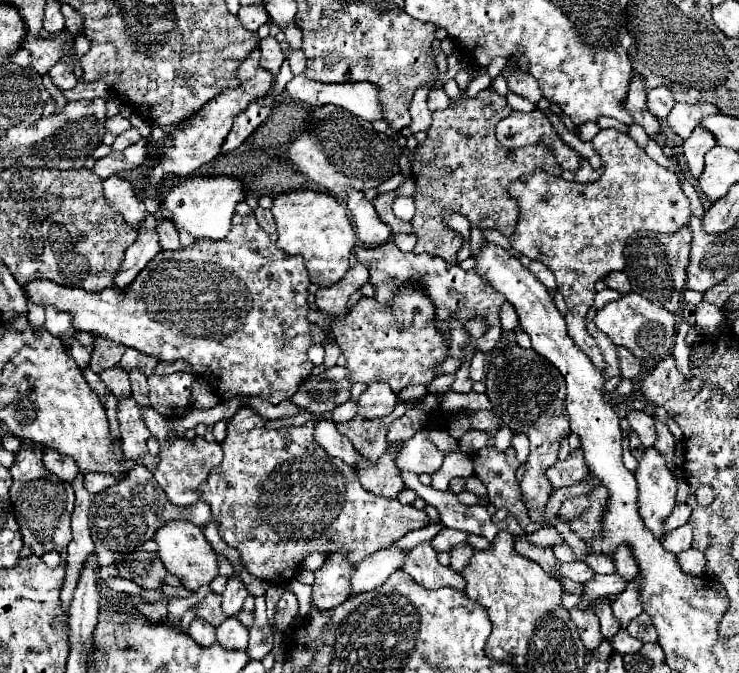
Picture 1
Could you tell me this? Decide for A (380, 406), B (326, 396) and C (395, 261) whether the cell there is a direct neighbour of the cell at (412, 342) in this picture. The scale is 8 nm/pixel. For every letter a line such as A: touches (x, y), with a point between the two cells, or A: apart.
A: touches (386, 382)
B: touches (347, 375)
C: touches (431, 305)

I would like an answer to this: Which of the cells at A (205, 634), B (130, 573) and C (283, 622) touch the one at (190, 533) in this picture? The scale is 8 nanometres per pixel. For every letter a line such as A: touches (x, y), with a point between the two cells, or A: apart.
A: apart
B: touches (159, 556)
C: apart

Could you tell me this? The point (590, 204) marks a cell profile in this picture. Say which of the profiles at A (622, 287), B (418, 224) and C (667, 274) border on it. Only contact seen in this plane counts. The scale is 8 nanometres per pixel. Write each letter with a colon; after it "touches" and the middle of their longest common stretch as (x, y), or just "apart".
A: touches (612, 272)
B: touches (517, 200)
C: touches (647, 231)

